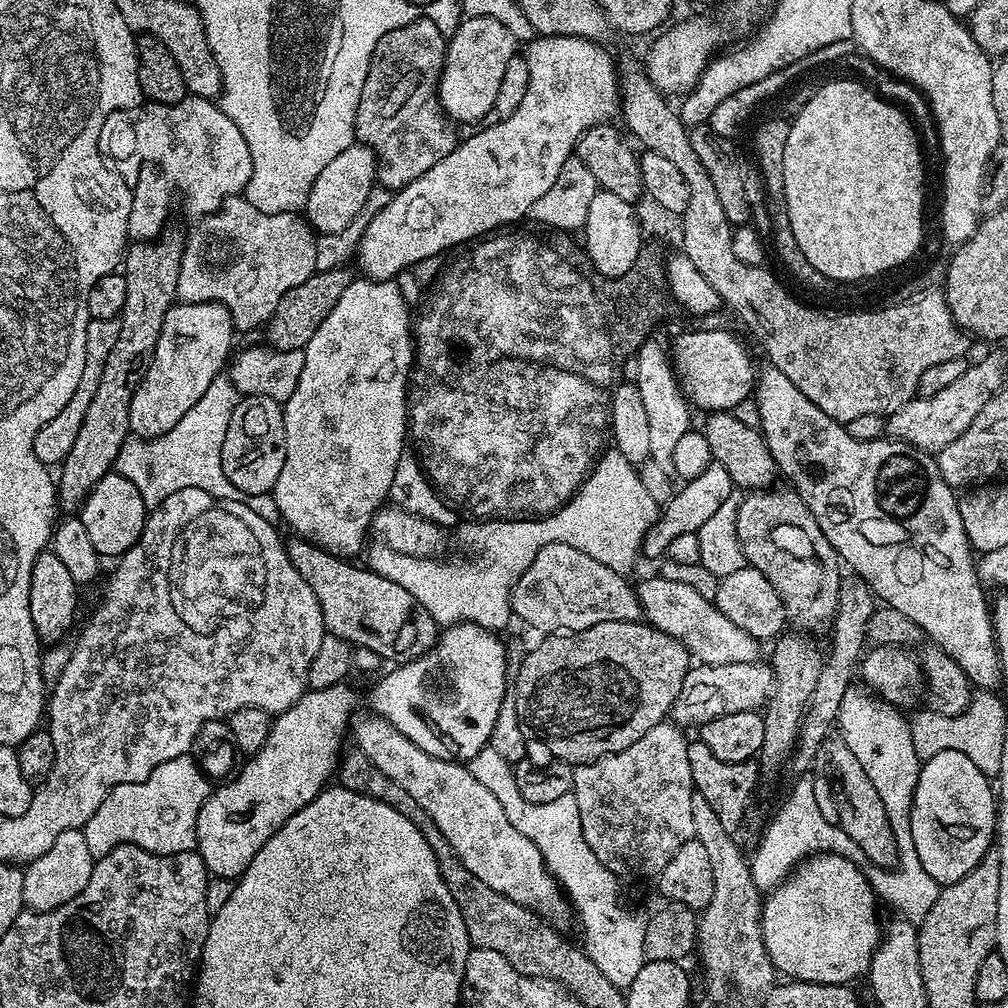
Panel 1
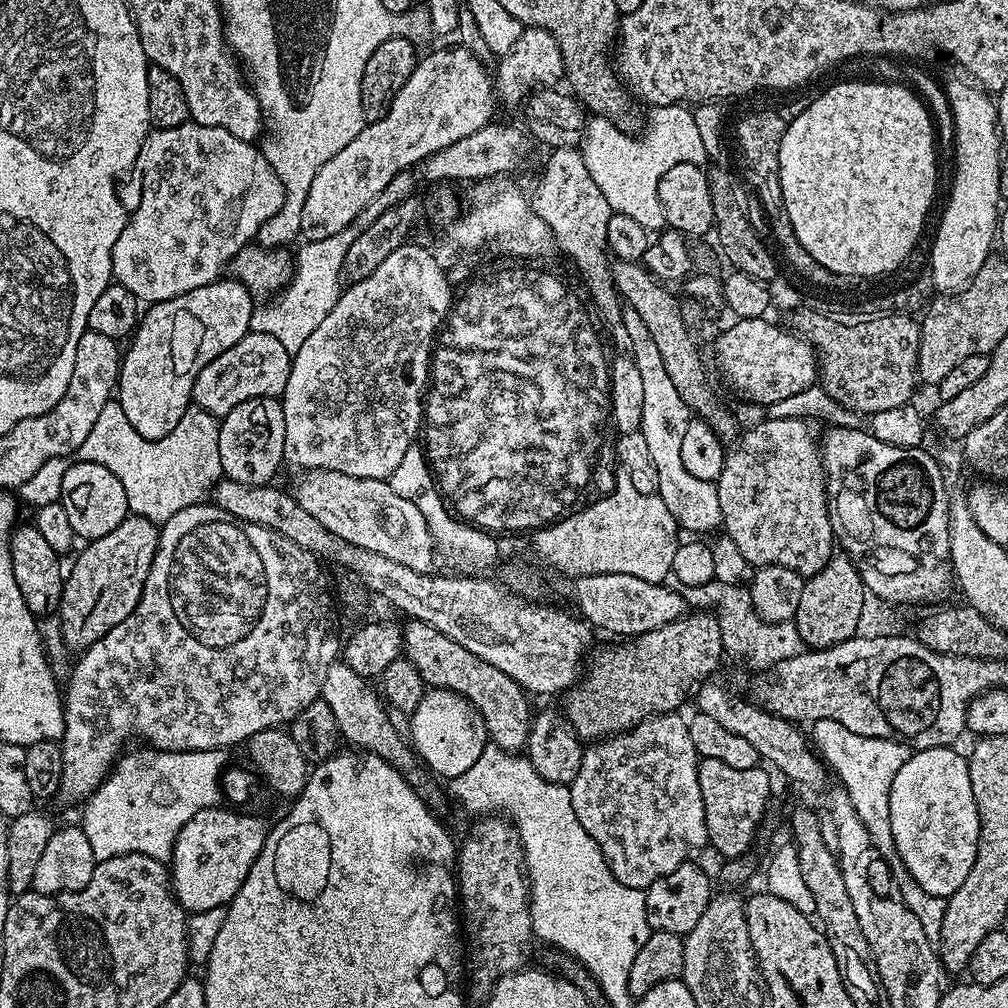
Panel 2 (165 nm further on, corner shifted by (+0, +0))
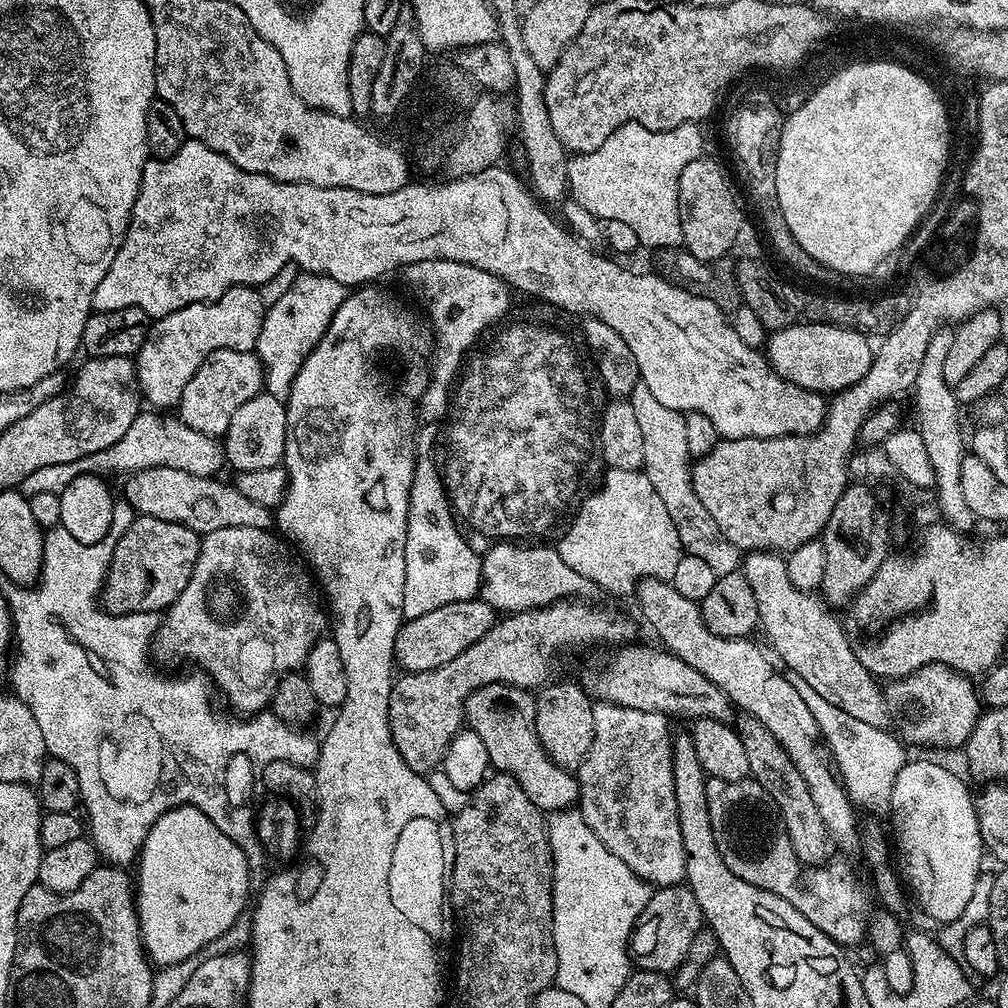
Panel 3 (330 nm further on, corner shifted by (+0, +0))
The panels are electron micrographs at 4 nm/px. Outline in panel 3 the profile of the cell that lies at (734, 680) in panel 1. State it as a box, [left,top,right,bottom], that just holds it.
[886,664,982,748]

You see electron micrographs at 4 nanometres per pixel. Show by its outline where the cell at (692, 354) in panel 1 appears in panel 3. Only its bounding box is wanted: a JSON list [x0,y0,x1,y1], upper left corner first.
[766,322,874,394]

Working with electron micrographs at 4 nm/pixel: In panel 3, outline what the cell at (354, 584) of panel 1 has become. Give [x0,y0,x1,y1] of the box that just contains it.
[464,684,580,814]

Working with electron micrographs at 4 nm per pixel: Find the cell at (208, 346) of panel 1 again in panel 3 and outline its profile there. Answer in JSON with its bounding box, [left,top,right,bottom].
[134,286,266,410]

